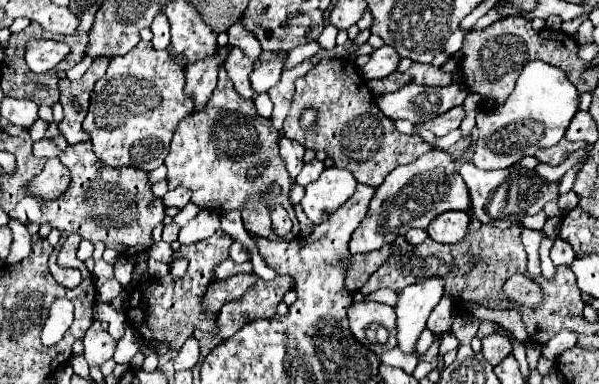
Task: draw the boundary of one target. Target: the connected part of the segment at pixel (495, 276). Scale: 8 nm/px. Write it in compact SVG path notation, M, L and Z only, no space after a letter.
M481 225L481 229L477 229L477 231L467 231L465 239L455 245L435 243L433 239L425 239L419 245L411 245L405 241L405 237L399 237L397 241L393 241L391 249L393 249L393 253L389 255L389 259L361 287L363 295L367 295L369 291L375 291L375 289L381 289L381 287L389 287L395 293L399 293L403 287L417 283L423 277L441 275L445 279L445 293L451 295L451 299L455 301L455 305L461 313L465 313L465 309L463 309L465 301L479 303L489 309L517 307L517 303L507 299L507 295L503 293L503 283L515 273L527 275L527 271L525 271L527 255L525 255L523 243L521 243L519 225L513 225L509 229Z

